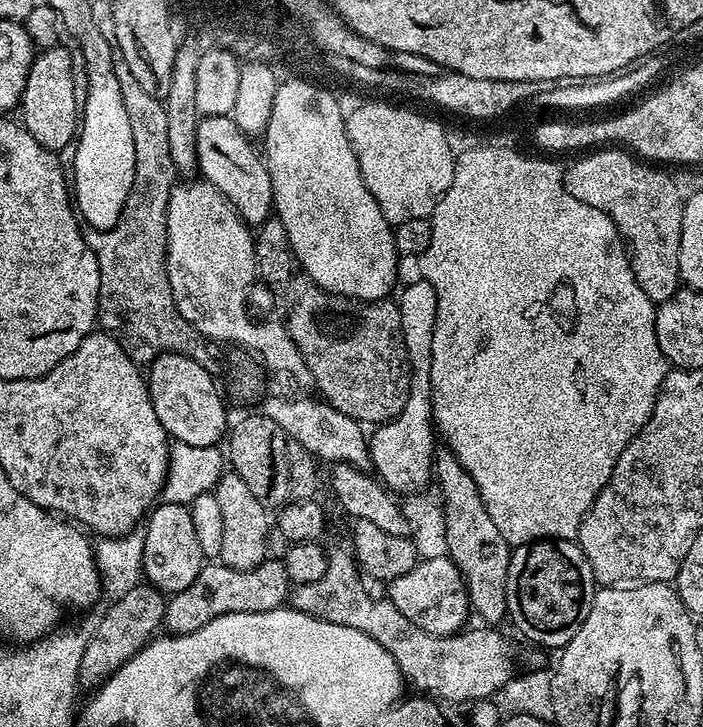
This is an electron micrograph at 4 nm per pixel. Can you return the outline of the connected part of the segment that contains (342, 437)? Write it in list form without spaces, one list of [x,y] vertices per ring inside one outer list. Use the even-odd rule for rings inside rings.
[[[270,396],[263,401],[263,404],[265,403],[262,408],[263,415],[274,418],[274,422],[278,422],[278,426],[284,431],[288,440],[300,440],[302,446],[306,446],[306,450],[310,450],[310,454],[319,457],[321,461],[352,464],[355,468],[362,469],[369,467],[369,437],[366,435],[365,425],[359,420],[342,414],[334,406],[319,399],[292,400],[289,404],[283,404],[278,397]]]

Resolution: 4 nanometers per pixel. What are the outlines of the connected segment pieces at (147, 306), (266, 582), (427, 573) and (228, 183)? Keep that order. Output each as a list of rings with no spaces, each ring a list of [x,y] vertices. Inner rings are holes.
[[[123,66],[117,67],[118,82],[121,83],[121,94],[125,100],[126,112],[130,118],[130,127],[134,138],[134,178],[132,192],[117,224],[104,231],[88,230],[84,237],[94,250],[100,267],[100,311],[98,324],[101,329],[115,336],[128,349],[132,360],[138,366],[147,366],[154,357],[169,350],[195,353],[198,333],[192,325],[187,324],[176,309],[176,299],[172,296],[172,287],[168,277],[168,202],[178,173],[171,162],[169,131],[166,130],[166,110],[157,97],[151,96]]]
[[[266,558],[256,568],[243,572],[219,562],[205,563],[198,578],[186,590],[167,597],[162,628],[165,633],[185,636],[226,614],[269,612],[281,607],[290,594],[290,581],[279,559]]]
[[[447,554],[428,556],[417,559],[416,564],[406,570],[406,574],[398,574],[398,578],[387,581],[386,598],[398,606],[414,626],[422,626],[435,636],[451,636],[459,633],[470,617],[468,590],[464,586],[464,578],[460,575],[458,566]],[[464,624],[464,625],[463,625]]]
[[[206,116],[197,126],[199,173],[207,183],[213,184],[227,198],[245,224],[259,226],[274,212],[272,179],[267,163],[257,149],[257,153],[252,149],[251,143],[253,144],[253,141],[240,131],[240,127],[233,122],[231,116]]]

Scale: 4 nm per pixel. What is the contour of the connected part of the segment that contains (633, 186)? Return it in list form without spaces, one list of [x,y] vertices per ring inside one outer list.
[[[596,150],[581,156],[584,157],[572,169],[567,169],[568,191],[612,219],[626,245],[632,270],[642,290],[646,290],[654,302],[668,300],[681,283],[679,244],[682,242],[685,197],[680,196],[675,182],[666,173],[659,172],[664,170],[641,162],[627,151]]]

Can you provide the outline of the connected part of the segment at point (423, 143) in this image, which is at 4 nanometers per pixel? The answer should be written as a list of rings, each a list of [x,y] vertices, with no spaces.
[[[372,100],[369,104],[360,104],[346,116],[348,141],[352,143],[354,154],[358,158],[358,166],[362,170],[362,178],[380,203],[380,209],[388,223],[395,226],[408,219],[431,217],[438,206],[440,196],[450,190],[450,182],[454,182],[457,153],[452,152],[452,144],[444,133],[444,128],[436,120],[423,116],[420,112],[411,112],[408,108],[395,108],[392,104],[379,104]]]

